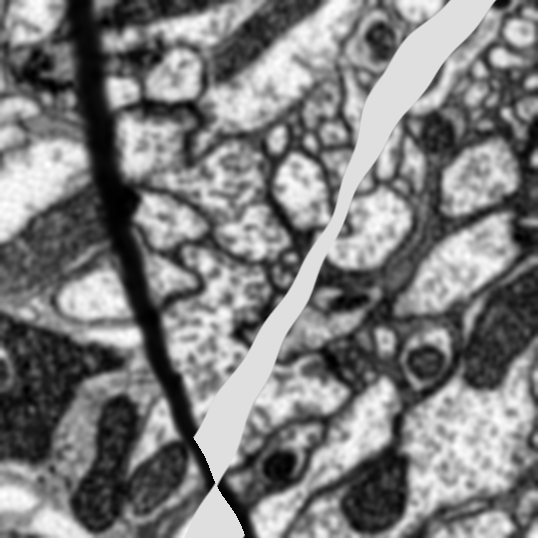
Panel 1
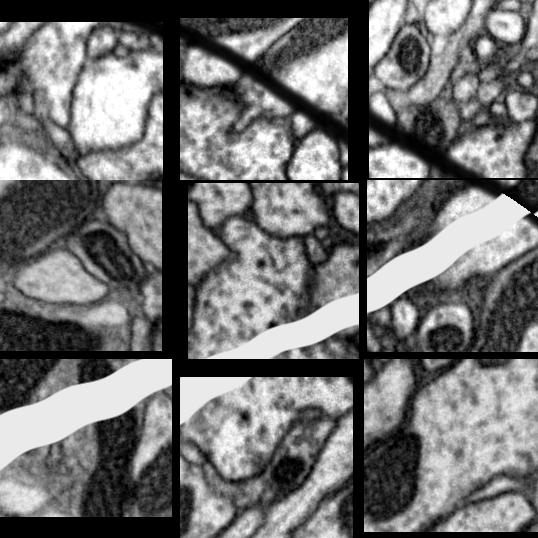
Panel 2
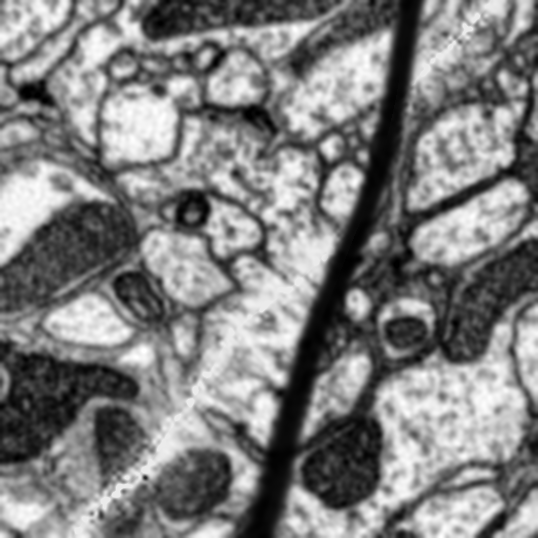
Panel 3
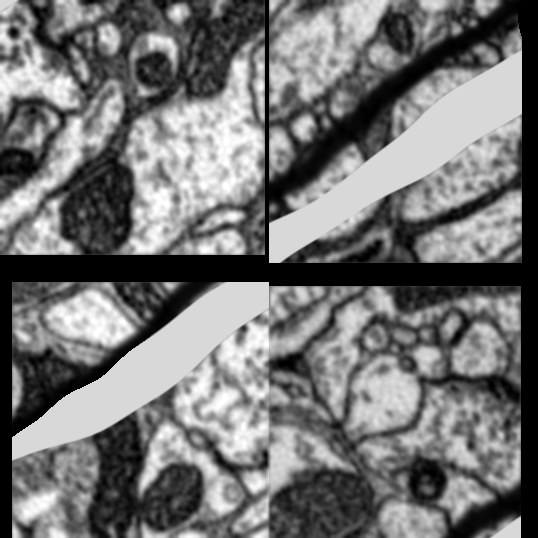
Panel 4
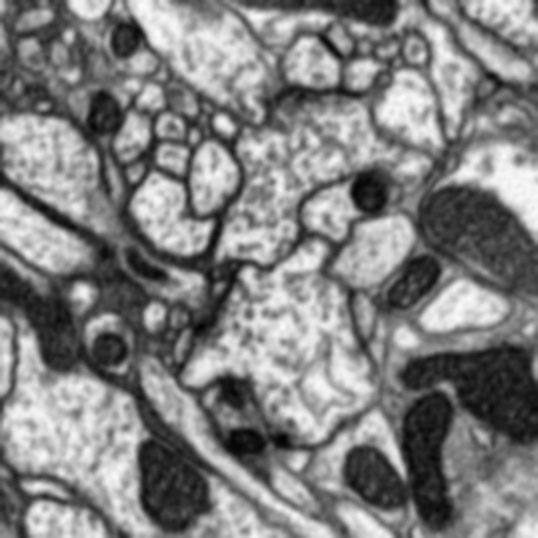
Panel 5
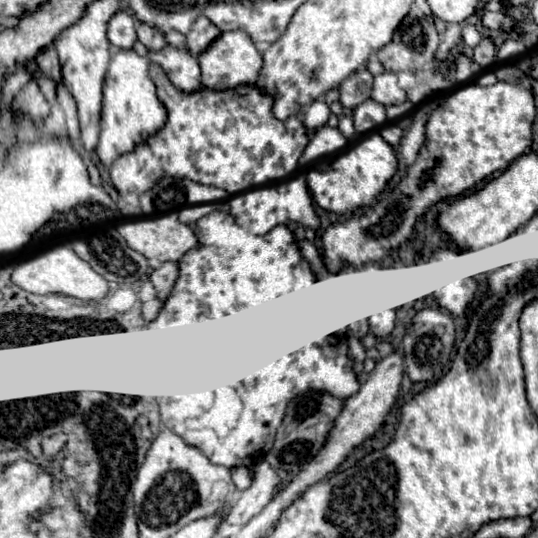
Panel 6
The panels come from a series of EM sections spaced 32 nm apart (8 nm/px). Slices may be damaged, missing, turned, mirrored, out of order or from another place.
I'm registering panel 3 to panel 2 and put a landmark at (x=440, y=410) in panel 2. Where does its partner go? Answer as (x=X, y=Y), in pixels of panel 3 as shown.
(x=404, y=399)

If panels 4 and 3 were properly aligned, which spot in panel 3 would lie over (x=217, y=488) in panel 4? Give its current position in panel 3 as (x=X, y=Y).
(x=250, y=473)

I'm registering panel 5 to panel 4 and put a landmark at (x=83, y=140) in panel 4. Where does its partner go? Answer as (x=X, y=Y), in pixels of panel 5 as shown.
(x=182, y=417)

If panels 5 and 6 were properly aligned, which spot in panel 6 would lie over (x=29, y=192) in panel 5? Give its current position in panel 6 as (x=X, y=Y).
(x=500, y=163)

